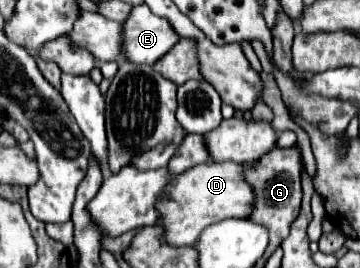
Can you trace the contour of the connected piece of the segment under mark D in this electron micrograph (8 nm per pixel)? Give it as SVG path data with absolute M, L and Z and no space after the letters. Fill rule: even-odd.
M209 162L193 166L191 170L175 176L163 190L157 202L163 236L171 246L193 246L205 226L225 218L247 218L251 214L253 190L243 178L243 164L235 162Z

